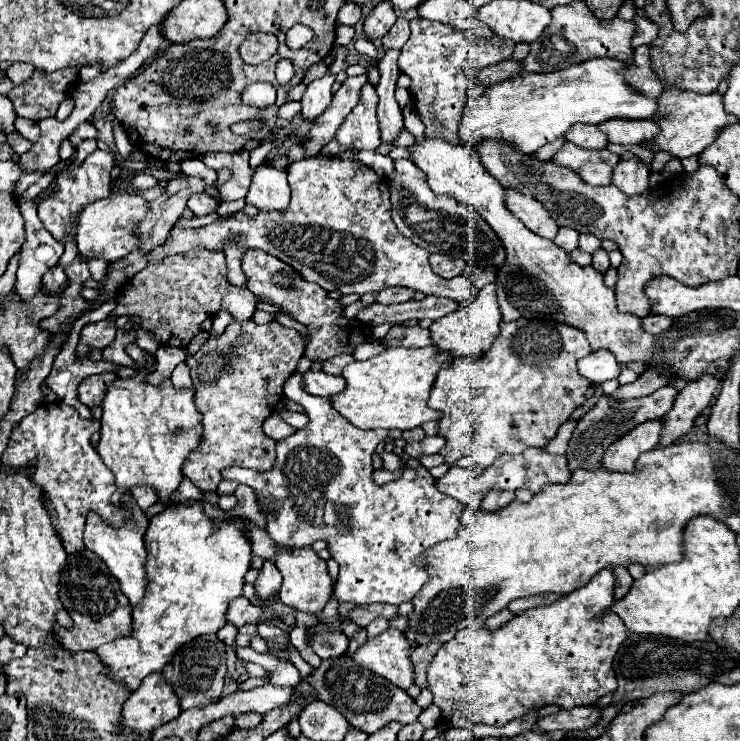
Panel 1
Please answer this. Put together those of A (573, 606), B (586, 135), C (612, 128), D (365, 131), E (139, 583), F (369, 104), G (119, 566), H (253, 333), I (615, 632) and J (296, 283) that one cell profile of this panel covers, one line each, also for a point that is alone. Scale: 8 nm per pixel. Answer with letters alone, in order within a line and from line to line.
A I
B
C
D F
E G
H
J

